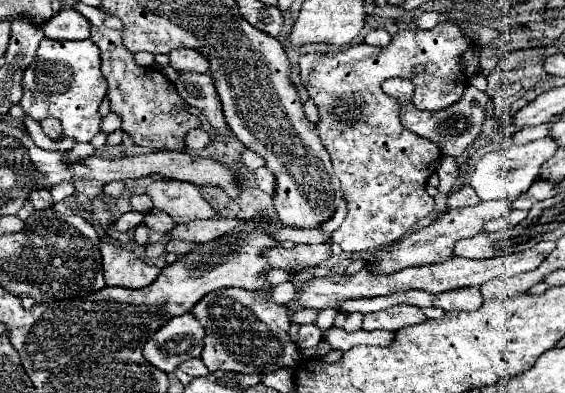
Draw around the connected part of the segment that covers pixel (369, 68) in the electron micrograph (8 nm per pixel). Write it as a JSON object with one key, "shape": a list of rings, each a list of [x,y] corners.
{"shape":[[[439,22],[431,30],[401,30],[393,34],[393,40],[387,46],[369,46],[365,42],[351,46],[345,52],[337,52],[331,56],[319,54],[305,54],[299,60],[301,74],[323,74],[323,86],[307,86],[309,96],[315,100],[319,110],[319,124],[317,132],[321,144],[329,152],[333,160],[335,174],[341,182],[341,194],[347,202],[347,216],[331,236],[331,242],[339,244],[345,252],[371,252],[373,248],[391,244],[399,240],[413,224],[427,218],[435,210],[435,200],[425,192],[425,182],[431,174],[437,172],[437,166],[443,158],[439,146],[423,136],[415,136],[413,132],[405,130],[399,112],[401,102],[393,96],[387,96],[381,90],[381,84],[395,76],[405,76],[415,84],[415,92],[411,102],[419,110],[445,110],[455,104],[463,90],[467,88],[465,70],[461,64],[463,54],[473,48],[473,40],[463,34],[463,30],[455,22]]]}

